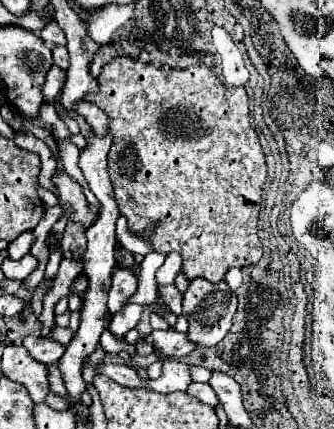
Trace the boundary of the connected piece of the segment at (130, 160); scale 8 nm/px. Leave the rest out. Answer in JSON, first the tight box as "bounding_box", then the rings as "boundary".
{"bounding_box":[86,56,268,282],"boundary":[[[116,56],[112,62],[108,62],[98,76],[98,86],[100,86],[100,90],[94,94],[88,94],[86,102],[92,102],[98,108],[102,108],[108,114],[108,118],[112,120],[112,148],[108,152],[108,174],[110,174],[112,186],[114,186],[116,204],[118,204],[122,216],[126,216],[126,220],[128,220],[128,230],[132,234],[142,234],[142,232],[146,232],[148,226],[156,224],[156,228],[150,232],[150,236],[146,240],[152,244],[154,252],[178,252],[184,258],[182,270],[188,276],[188,280],[202,276],[210,282],[220,282],[232,266],[248,266],[248,264],[258,262],[262,258],[262,244],[258,238],[256,224],[258,224],[258,214],[260,214],[260,204],[262,204],[262,186],[266,182],[268,166],[266,166],[264,150],[258,142],[258,134],[250,126],[246,90],[242,86],[226,88],[218,80],[218,76],[204,64],[190,66],[186,70],[164,70],[161,65],[140,62],[138,58],[130,58],[130,56]]]}

